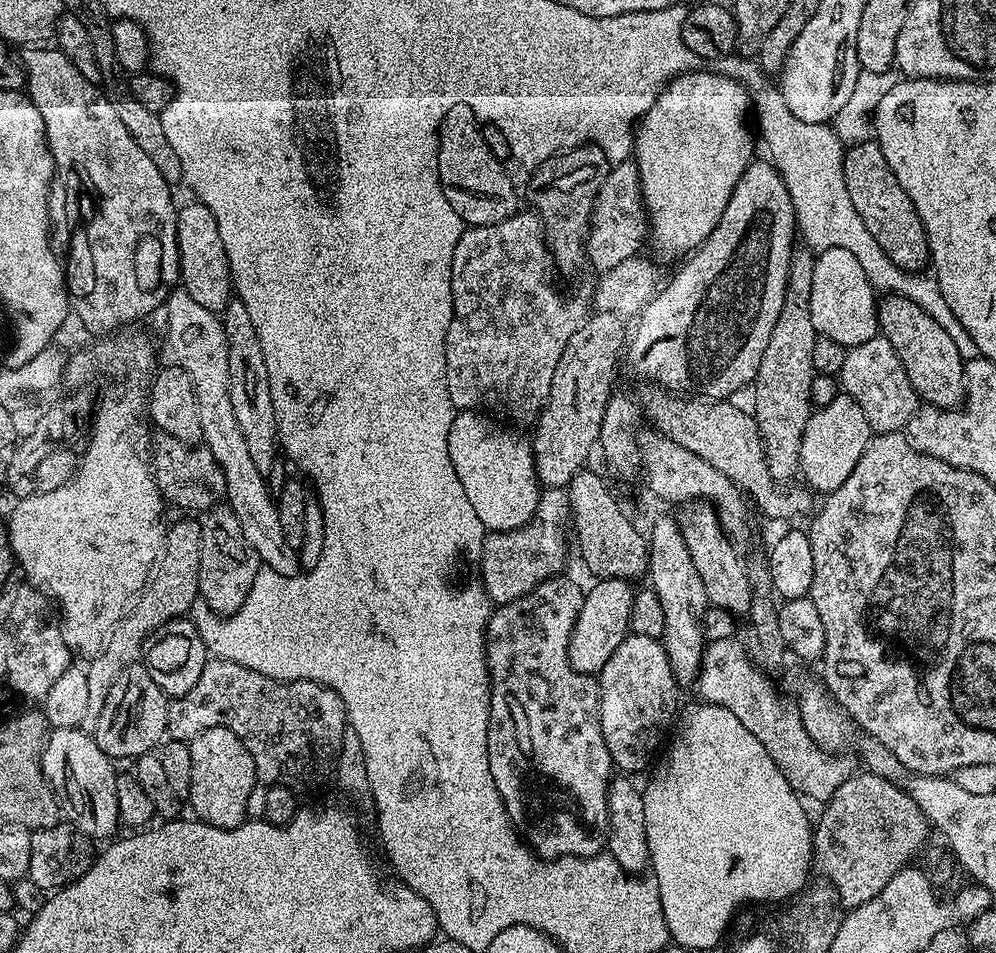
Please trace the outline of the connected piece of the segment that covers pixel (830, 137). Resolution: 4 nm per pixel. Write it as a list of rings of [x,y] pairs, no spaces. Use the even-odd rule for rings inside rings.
[[[740,54],[723,56],[714,61],[714,68],[723,76],[740,81],[748,89],[754,112],[756,108],[758,115],[773,116],[776,119],[776,132],[768,132],[764,136],[765,142],[768,143],[766,156],[775,164],[782,182],[786,182],[786,190],[790,194],[794,206],[799,235],[809,244],[805,245],[816,254],[831,248],[850,250],[850,254],[854,254],[854,258],[858,258],[862,270],[866,270],[866,278],[877,293],[910,298],[910,302],[922,306],[922,310],[926,310],[926,314],[930,314],[930,318],[934,318],[934,322],[938,322],[938,326],[942,326],[942,330],[946,330],[946,334],[950,334],[950,339],[954,341],[954,346],[958,346],[958,354],[962,359],[966,362],[977,359],[980,356],[978,346],[974,346],[974,338],[970,338],[970,334],[966,334],[966,326],[962,326],[962,322],[958,322],[958,318],[954,318],[954,310],[950,310],[946,298],[942,298],[942,290],[938,286],[935,275],[903,272],[901,268],[894,266],[894,262],[890,262],[890,258],[886,258],[882,246],[878,246],[878,242],[874,242],[874,238],[871,236],[870,230],[866,230],[862,218],[858,218],[858,210],[854,210],[854,202],[850,202],[850,193],[846,190],[846,178],[842,174],[846,145],[840,141],[831,123],[802,122],[802,118],[798,118],[798,114],[794,114],[794,110],[790,110],[790,106],[786,106],[784,95],[781,94],[779,87],[773,81],[772,84],[768,81],[771,79],[761,72],[759,63],[755,59],[743,60]]]

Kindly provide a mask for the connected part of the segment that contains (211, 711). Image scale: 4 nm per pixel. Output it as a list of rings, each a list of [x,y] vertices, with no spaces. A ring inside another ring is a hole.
[[[209,659],[202,670],[198,683],[186,690],[186,694],[175,697],[168,705],[166,714],[167,735],[173,740],[191,742],[198,734],[211,728],[225,728],[234,734],[250,750],[254,758],[256,779],[266,785],[284,784],[287,788],[301,790],[311,784],[320,784],[336,770],[336,759],[340,757],[340,747],[348,723],[348,705],[334,689],[316,681],[282,681],[258,674],[238,662]]]

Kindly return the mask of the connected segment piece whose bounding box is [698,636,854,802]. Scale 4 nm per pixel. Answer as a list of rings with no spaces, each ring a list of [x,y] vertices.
[[[728,636],[707,641],[698,677],[698,689],[704,695],[701,697],[709,704],[730,710],[730,714],[734,714],[734,718],[738,718],[738,722],[742,722],[742,726],[746,726],[746,730],[750,730],[750,734],[754,734],[754,738],[766,746],[770,758],[774,758],[790,786],[801,797],[809,801],[828,801],[838,786],[853,776],[854,767],[844,754],[825,752],[814,742],[814,738],[810,738],[810,734],[806,734],[799,707],[788,700],[780,704],[780,696],[772,685],[773,677],[753,657],[752,660],[748,657],[747,650],[737,640]]]

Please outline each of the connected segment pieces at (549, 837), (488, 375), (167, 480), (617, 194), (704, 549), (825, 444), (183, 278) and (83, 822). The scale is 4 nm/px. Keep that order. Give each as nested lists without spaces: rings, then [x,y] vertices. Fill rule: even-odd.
[[[556,575],[551,580],[543,581],[536,588],[530,590],[524,597],[501,604],[493,611],[488,619],[488,629],[484,632],[484,649],[488,659],[488,679],[490,691],[488,694],[488,761],[490,774],[494,774],[494,786],[504,800],[508,810],[508,817],[517,825],[525,824],[522,836],[529,848],[541,860],[558,860],[573,856],[599,856],[605,851],[608,843],[608,785],[614,779],[614,765],[610,758],[610,750],[606,746],[606,738],[602,734],[600,721],[600,686],[595,675],[574,670],[570,666],[568,647],[570,634],[574,630],[574,622],[578,618],[578,610],[582,610],[585,589],[579,588],[572,580],[564,580],[563,575]]]
[[[531,210],[517,211],[515,216],[506,218],[497,224],[478,224],[465,227],[462,238],[458,238],[458,246],[454,246],[454,262],[452,263],[452,310],[454,319],[450,333],[450,347],[448,349],[448,389],[450,402],[457,410],[487,410],[493,417],[503,418],[505,421],[517,420],[520,424],[535,425],[540,419],[540,411],[546,406],[550,394],[550,382],[554,382],[554,369],[558,366],[558,358],[562,358],[562,350],[566,350],[566,342],[589,315],[590,308],[580,300],[563,300],[556,293],[552,285],[554,265],[552,253],[548,251],[548,241],[544,234],[544,227],[540,225],[540,217]]]
[[[156,430],[153,433],[150,436],[150,467],[165,501],[185,508],[188,514],[203,514],[217,507],[226,496],[226,478],[214,454],[203,446],[186,445],[165,432]]]
[[[629,158],[609,171],[598,194],[592,211],[592,227],[588,229],[587,263],[593,264],[597,273],[614,270],[614,266],[637,255],[643,244],[645,247],[649,232],[648,213],[644,211],[644,199],[640,193],[638,166],[635,159]]]
[[[690,500],[678,512],[680,533],[686,538],[686,548],[690,550],[690,558],[694,558],[694,566],[702,577],[702,586],[706,586],[706,598],[714,608],[724,608],[737,618],[743,617],[750,610],[752,591],[750,578],[744,562],[735,552],[733,541],[729,540],[720,523],[720,514],[711,503],[703,500]]]
[[[847,394],[836,396],[830,406],[816,408],[802,434],[799,475],[804,476],[803,483],[813,493],[827,494],[838,490],[838,486],[850,478],[850,470],[858,466],[858,458],[862,458],[873,435],[871,426],[866,422],[866,414],[862,414],[862,406]]]
[[[181,203],[176,213],[180,284],[190,294],[190,298],[198,302],[198,306],[206,306],[206,310],[220,314],[234,296],[226,246],[222,246],[222,234],[218,234],[218,222],[214,222],[214,214],[210,214],[205,204],[191,203]]]
[[[81,727],[52,728],[44,742],[44,753],[40,755],[40,767],[49,778],[55,778],[60,768],[64,768],[63,799],[66,801],[67,811],[68,808],[72,811],[71,823],[79,832],[96,842],[104,839],[107,841],[117,835],[116,828],[121,827],[118,775],[112,769],[113,761],[98,746],[95,735],[85,732]]]

